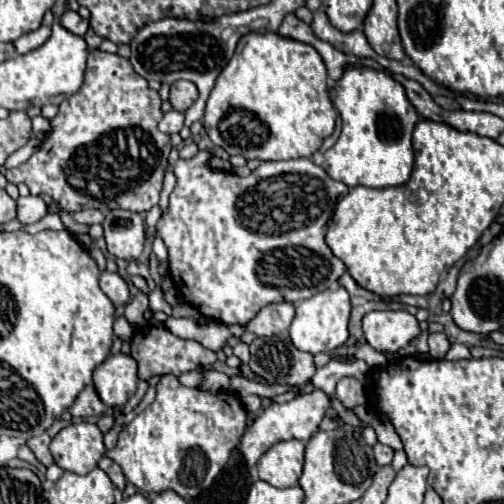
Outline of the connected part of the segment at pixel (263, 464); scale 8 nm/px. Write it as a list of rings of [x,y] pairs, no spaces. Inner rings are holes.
[[[297,439],[275,443],[257,463],[259,477],[273,487],[293,487],[303,471],[305,445]]]

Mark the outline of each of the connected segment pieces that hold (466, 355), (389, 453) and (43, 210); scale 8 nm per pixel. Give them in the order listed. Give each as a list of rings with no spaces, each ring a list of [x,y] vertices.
[[[451,345],[449,353],[445,355],[445,359],[451,359],[451,361],[459,361],[459,359],[473,359],[471,351],[465,347],[465,345]]]
[[[377,443],[377,445],[373,447],[373,453],[375,453],[377,465],[389,465],[391,459],[393,459],[393,449],[387,447],[387,445],[381,445],[381,443]]]
[[[19,197],[17,201],[17,219],[23,225],[31,225],[37,223],[43,215],[47,215],[47,205],[41,197]]]

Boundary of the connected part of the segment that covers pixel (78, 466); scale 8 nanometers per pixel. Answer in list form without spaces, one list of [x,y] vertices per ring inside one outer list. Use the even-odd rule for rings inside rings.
[[[71,423],[53,437],[49,449],[55,465],[63,471],[85,475],[97,467],[97,461],[105,453],[103,433],[95,423]]]

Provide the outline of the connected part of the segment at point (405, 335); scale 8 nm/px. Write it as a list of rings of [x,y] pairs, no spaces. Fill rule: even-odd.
[[[371,311],[363,317],[367,343],[383,355],[393,355],[421,333],[419,323],[407,311]]]

